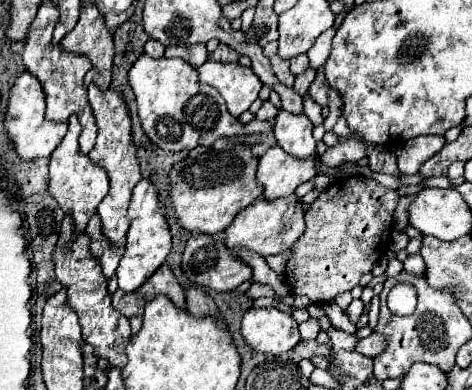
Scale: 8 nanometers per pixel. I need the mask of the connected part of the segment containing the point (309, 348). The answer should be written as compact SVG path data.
M301 340L297 346L295 346L295 352L301 356L301 358L311 358L315 354L323 354L323 356L329 356L331 354L331 348L327 344L319 344L317 340Z

